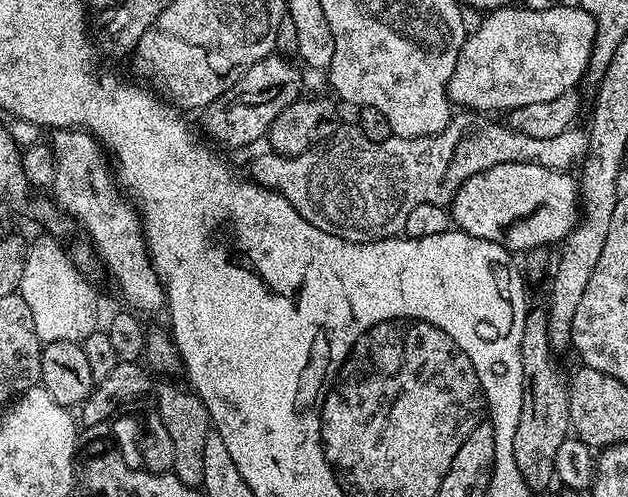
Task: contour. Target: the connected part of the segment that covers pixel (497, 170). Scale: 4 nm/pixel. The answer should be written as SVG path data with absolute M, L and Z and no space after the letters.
M510 162L502 166L490 166L490 170L466 178L466 182L462 182L462 186L452 196L450 220L456 223L453 225L459 231L474 238L500 244L513 254L524 254L548 244L559 245L572 233L572 227L578 223L579 198L578 180L571 171L526 162Z

